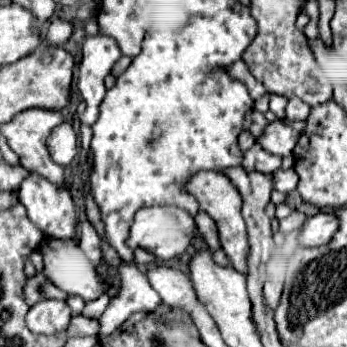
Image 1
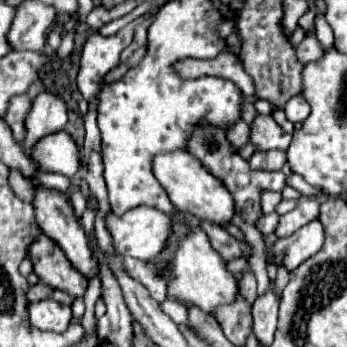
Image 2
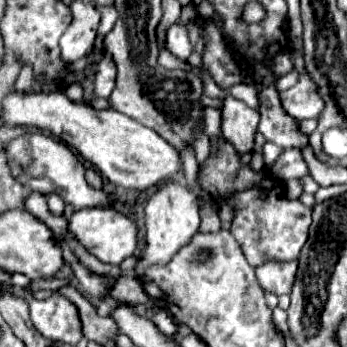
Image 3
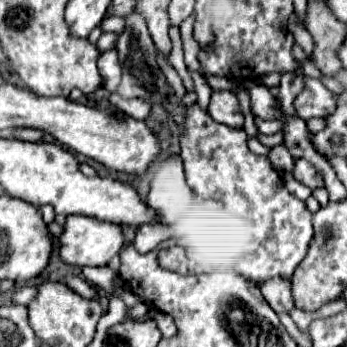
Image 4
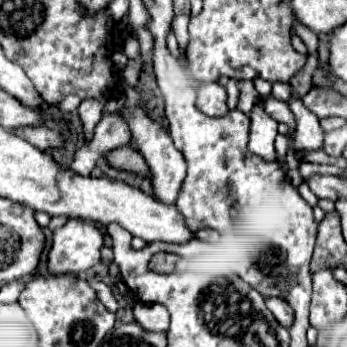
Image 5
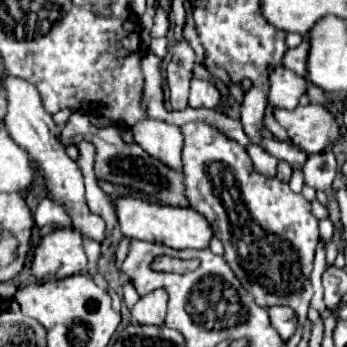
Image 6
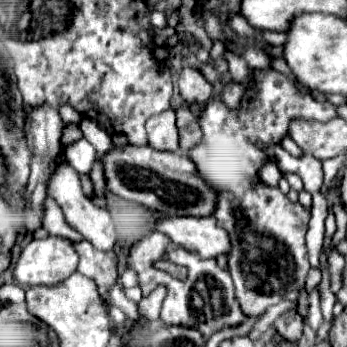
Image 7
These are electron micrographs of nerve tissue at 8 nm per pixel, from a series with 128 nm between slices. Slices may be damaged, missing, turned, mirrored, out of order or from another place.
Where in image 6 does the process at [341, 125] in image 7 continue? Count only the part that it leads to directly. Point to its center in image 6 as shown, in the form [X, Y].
[312, 127]

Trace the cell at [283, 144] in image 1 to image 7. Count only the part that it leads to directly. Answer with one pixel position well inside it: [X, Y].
[195, 89]

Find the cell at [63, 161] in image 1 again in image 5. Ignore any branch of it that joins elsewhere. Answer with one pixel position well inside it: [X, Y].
[3, 164]

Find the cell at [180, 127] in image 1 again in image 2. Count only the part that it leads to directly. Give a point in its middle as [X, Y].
[152, 111]

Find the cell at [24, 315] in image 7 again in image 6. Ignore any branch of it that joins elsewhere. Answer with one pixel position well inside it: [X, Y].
[4, 340]

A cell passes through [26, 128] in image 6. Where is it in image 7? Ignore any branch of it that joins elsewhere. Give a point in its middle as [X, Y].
[95, 225]

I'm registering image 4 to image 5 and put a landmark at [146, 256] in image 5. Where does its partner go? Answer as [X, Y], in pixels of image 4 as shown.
[146, 256]

